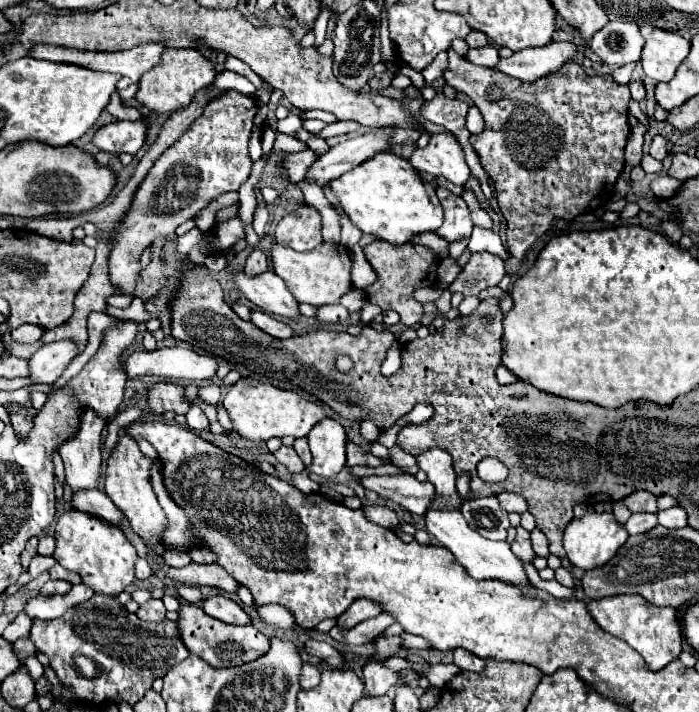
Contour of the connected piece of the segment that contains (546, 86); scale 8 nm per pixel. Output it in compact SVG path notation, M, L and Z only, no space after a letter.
M448 47L446 53L448 67L442 79L466 93L480 109L486 123L480 135L470 137L470 143L484 171L494 181L498 207L506 219L506 275L516 275L528 247L554 227L554 219L572 221L576 215L596 211L610 201L614 183L624 169L624 147L630 135L630 89L628 85L618 85L612 75L586 75L578 63L566 63L564 75L556 73L548 79L536 79L536 83L524 83L496 69L478 67L460 57L452 47Z

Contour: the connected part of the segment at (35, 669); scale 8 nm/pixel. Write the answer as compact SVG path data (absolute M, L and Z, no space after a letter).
M28 655L26 661L24 661L24 665L26 665L26 669L28 669L28 673L30 673L30 677L32 677L34 683L44 675L44 667L42 667L40 661L36 659L36 655Z

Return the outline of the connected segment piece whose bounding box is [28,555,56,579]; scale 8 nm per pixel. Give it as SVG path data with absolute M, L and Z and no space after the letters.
M36 555L36 557L32 559L30 567L28 567L28 573L30 573L32 579L34 579L34 577L38 577L42 571L48 571L54 563L56 563L56 559L54 559L52 555L48 555L48 557L44 557L44 555Z

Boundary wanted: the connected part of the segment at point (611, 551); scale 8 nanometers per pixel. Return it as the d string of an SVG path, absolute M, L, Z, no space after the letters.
M588 513L580 519L572 519L564 531L564 549L566 557L570 559L572 565L588 571L604 565L608 559L616 555L616 551L626 543L628 531L624 525L620 525L612 513Z

